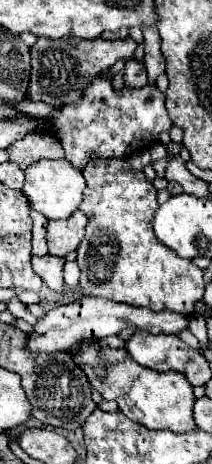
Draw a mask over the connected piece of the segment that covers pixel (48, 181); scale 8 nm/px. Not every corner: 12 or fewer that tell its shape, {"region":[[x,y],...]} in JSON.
{"region":[[66,158],[38,160],[22,194],[48,220],[84,198],[84,176]]}

